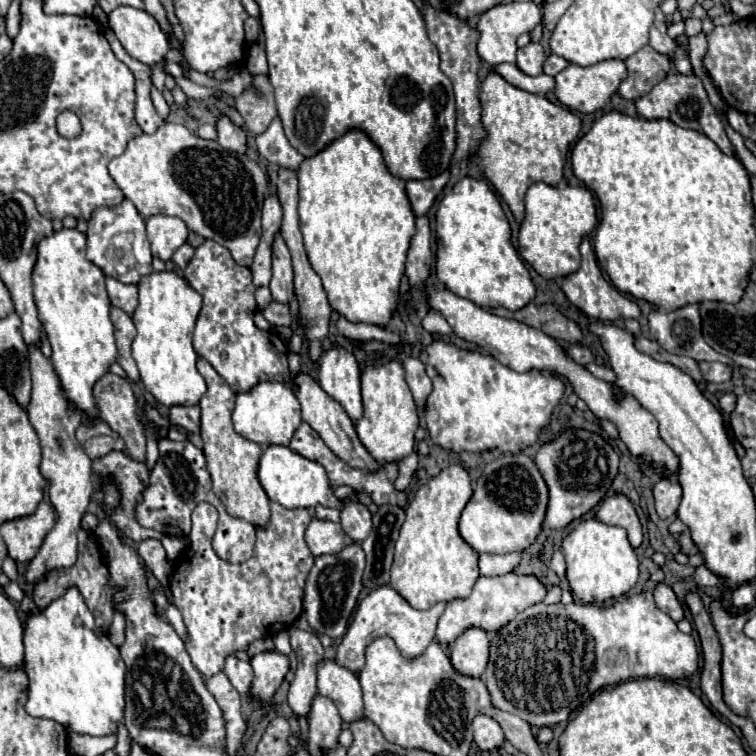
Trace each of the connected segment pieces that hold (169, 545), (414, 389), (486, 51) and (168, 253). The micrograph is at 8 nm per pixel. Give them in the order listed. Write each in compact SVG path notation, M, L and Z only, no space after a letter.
M164 536L162 538L162 544L164 544L164 548L166 548L166 554L168 554L168 558L170 560L176 560L178 558L178 554L184 550L184 540L182 538L178 538L178 536Z
M408 356L404 362L402 362L404 370L406 370L406 382L410 386L410 392L416 400L418 406L424 408L424 400L428 396L428 392L432 392L432 384L424 372L424 364L420 358L414 358L414 356Z
M510 2L510 4L498 4L490 10L486 10L478 20L480 40L478 40L478 54L488 64L496 66L502 62L516 62L516 40L520 34L530 32L534 26L542 24L542 6L536 2Z
M156 214L146 220L148 242L152 246L152 256L162 258L164 262L172 258L172 254L188 240L188 226L184 220L176 216Z

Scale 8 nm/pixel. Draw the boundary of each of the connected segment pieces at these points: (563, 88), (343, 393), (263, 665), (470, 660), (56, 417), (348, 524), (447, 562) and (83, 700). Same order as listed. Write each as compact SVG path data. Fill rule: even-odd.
M604 60L592 66L578 66L578 64L568 64L562 72L558 72L556 78L556 96L558 100L578 112L596 112L604 108L610 102L610 96L618 90L622 80L628 76L626 62L624 60Z
M332 346L322 350L318 360L318 382L324 392L340 402L352 420L358 420L362 416L360 368L354 354L344 346Z
M278 652L256 654L252 658L252 670L254 680L250 686L250 696L254 702L268 702L288 672L288 656Z
M466 628L450 648L450 660L458 672L482 676L488 664L488 634L482 628Z
M30 344L28 354L30 354L30 374L32 374L32 396L28 404L28 416L42 444L40 474L50 484L48 496L58 512L56 526L48 532L40 552L34 556L34 560L26 570L28 582L36 582L36 576L42 576L44 572L48 572L48 568L68 568L76 562L80 520L86 514L94 492L94 478L92 478L94 474L92 474L92 460L80 448L80 442L76 438L76 428L82 424L86 414L70 404L50 358L42 354L40 346Z
M348 502L342 508L342 528L354 542L362 542L372 530L372 514L364 504Z
M454 464L444 468L438 476L432 476L426 484L422 484L412 496L410 504L406 506L406 520L400 528L400 538L396 540L396 552L390 570L390 586L396 588L410 602L410 606L426 610L436 602L450 602L454 598L460 596L464 598L470 594L476 578L480 576L478 552L458 532L460 514L470 498L472 498L472 478L464 466Z
M76 586L68 588L60 598L52 600L46 608L34 610L24 622L24 666L28 676L26 712L36 718L50 718L64 724L66 730L104 736L116 732L124 716L124 672L126 666L120 658L118 646L108 636L98 634L92 612L86 608L84 598Z

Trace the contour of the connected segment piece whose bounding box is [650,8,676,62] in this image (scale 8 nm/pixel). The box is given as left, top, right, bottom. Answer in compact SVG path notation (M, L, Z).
M660 8L656 10L656 18L650 28L650 46L656 52L668 56L670 62L676 62L676 40L666 34L666 18Z

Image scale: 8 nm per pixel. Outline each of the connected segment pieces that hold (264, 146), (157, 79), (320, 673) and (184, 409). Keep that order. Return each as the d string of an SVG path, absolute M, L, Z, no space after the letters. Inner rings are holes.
M280 118L272 120L272 124L262 134L256 136L256 144L258 144L258 152L268 162L284 168L296 170L300 166L300 160L304 160L304 156L300 156L300 152L296 152L296 148L292 148L290 142L286 140Z
M158 62L158 64L154 64L154 66L150 66L150 70L152 70L152 84L158 88L158 90L162 90L164 88L164 62Z
M322 658L316 666L316 676L318 694L328 696L336 704L342 720L352 722L356 716L362 716L362 690L354 672L336 660Z
M170 406L170 420L178 426L184 426L190 432L200 430L200 408L198 406Z

